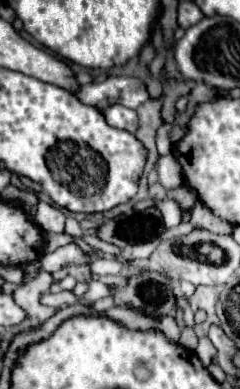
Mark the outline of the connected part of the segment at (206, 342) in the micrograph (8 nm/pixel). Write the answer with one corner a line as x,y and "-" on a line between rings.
202,336
200,338
200,342
198,342
198,348
196,348
196,356
200,358
200,362
204,364
204,366
210,366
210,362
214,360
214,356
216,356
216,348
214,348
214,344
210,342
210,338
208,336

